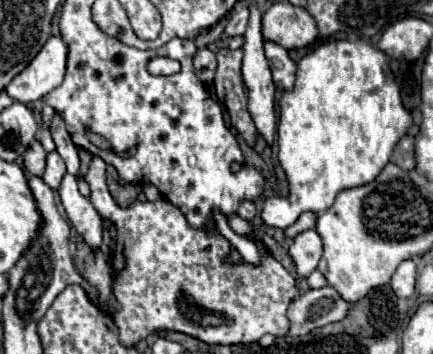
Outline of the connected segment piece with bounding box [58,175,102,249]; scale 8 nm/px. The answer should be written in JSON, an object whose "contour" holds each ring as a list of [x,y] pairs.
{"contour":[[[66,175],[58,193],[60,193],[62,205],[66,209],[66,215],[68,215],[70,223],[74,225],[74,229],[78,231],[78,235],[88,245],[98,249],[102,245],[102,217],[88,203],[88,199],[76,189],[76,179],[70,179]]]}

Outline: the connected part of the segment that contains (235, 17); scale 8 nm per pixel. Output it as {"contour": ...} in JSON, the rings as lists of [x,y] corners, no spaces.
{"contour":[[[242,7],[242,9],[236,9],[230,13],[228,17],[228,23],[226,23],[226,35],[234,37],[234,35],[242,35],[246,31],[246,23],[248,23],[248,9]]]}

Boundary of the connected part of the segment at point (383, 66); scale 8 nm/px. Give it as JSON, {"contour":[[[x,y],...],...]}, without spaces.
{"contour":[[[328,41],[312,53],[304,55],[298,63],[296,83],[292,91],[284,91],[280,101],[280,119],[276,127],[278,161],[286,173],[288,196],[269,196],[264,199],[260,217],[264,225],[286,229],[300,213],[322,213],[332,207],[334,197],[352,187],[374,181],[384,165],[390,161],[394,145],[406,135],[412,125],[408,109],[402,105],[400,87],[388,67],[386,55],[366,41]]]}

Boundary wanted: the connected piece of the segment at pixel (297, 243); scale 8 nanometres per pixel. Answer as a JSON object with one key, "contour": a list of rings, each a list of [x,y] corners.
{"contour":[[[312,229],[296,235],[292,247],[288,249],[288,255],[290,255],[292,263],[296,265],[296,273],[300,277],[308,277],[316,269],[316,265],[322,257],[322,239],[320,239],[320,235]]]}

